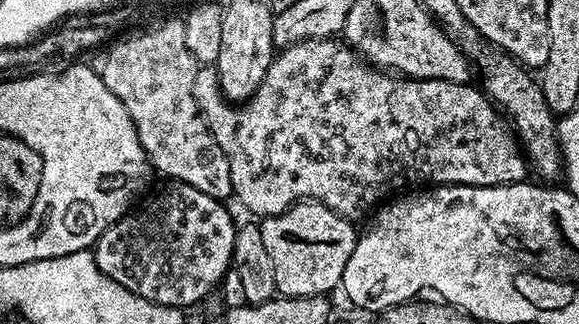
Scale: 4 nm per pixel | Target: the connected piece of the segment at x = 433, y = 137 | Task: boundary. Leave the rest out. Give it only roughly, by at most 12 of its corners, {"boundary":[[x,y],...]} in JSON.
{"boundary":[[302,40],[195,97],[255,218],[352,222],[406,184],[522,184],[471,82]]}

